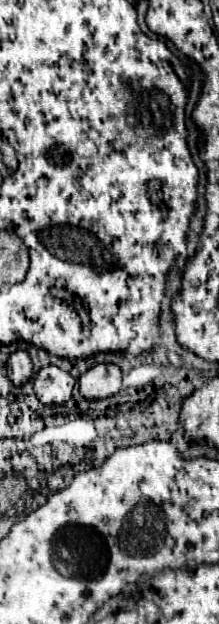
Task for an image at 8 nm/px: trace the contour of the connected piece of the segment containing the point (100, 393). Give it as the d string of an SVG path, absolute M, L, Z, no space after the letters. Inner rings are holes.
M98 363L80 375L80 395L84 399L106 399L122 387L122 371L114 363Z

